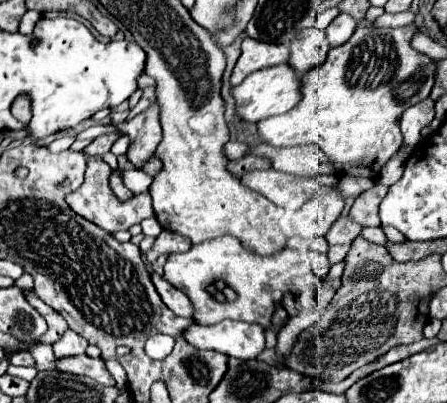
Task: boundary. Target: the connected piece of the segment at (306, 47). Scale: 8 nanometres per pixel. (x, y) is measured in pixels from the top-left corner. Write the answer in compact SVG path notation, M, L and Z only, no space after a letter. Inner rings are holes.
M308 28L307 32L300 32L291 43L290 65L302 75L308 69L324 63L330 48L333 47L326 41L326 29Z

